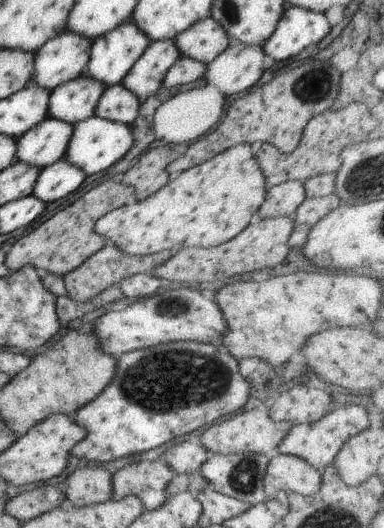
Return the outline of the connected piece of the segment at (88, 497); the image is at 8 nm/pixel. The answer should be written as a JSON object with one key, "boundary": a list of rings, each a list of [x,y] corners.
{"boundary":[[[77,468],[68,476],[68,499],[77,508],[96,505],[112,499],[112,474],[106,468]]]}

